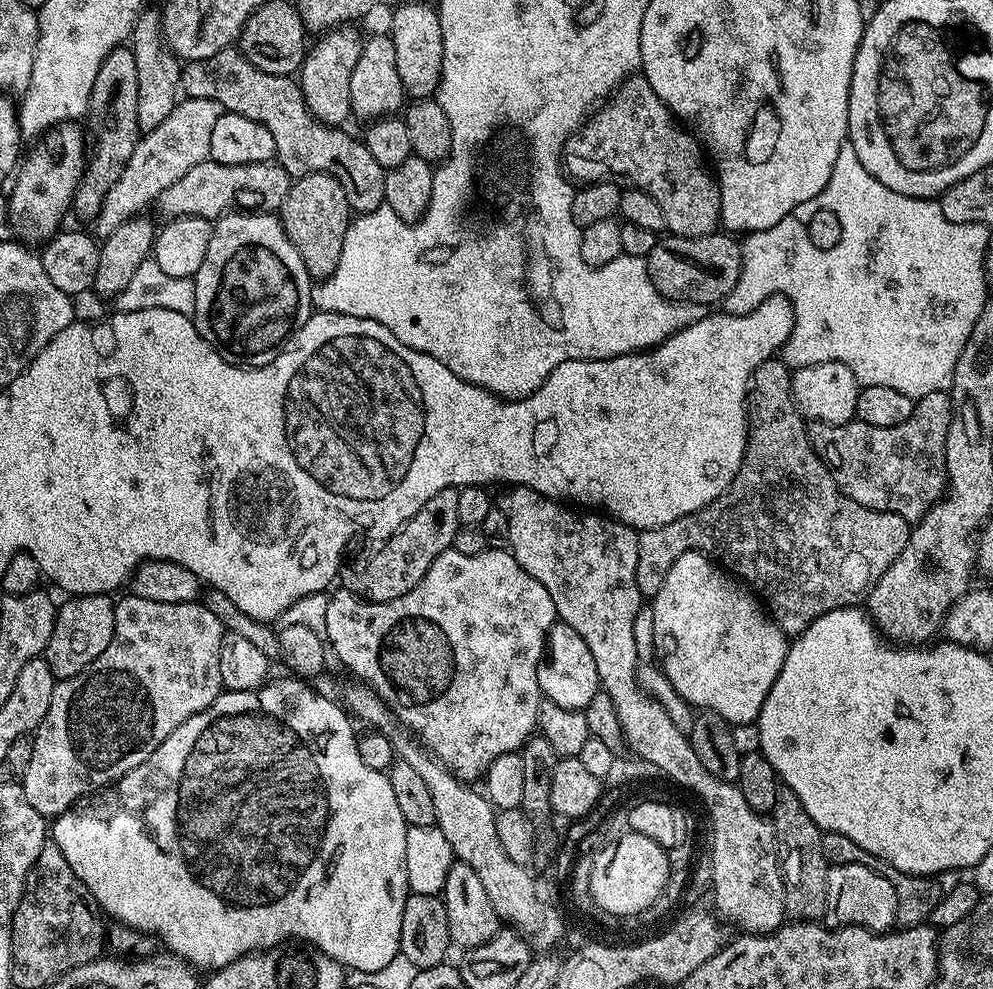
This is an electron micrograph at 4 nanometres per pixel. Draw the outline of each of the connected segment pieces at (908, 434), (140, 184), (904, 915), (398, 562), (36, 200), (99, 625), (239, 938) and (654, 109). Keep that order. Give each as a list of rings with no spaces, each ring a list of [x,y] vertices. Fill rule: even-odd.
[[[948,392],[926,394],[921,400],[915,401],[910,418],[898,426],[870,426],[861,420],[851,420],[845,424],[827,424],[811,421],[808,424],[808,441],[818,458],[828,468],[828,473],[854,502],[879,512],[893,512],[903,520],[915,522],[921,520],[929,510],[940,501],[948,486],[948,471],[946,470],[946,430],[950,430],[952,417],[952,398]]]
[[[189,96],[176,103],[158,130],[143,133],[134,146],[134,154],[130,154],[130,162],[126,162],[126,170],[122,170],[122,178],[110,186],[106,202],[102,202],[102,210],[98,210],[94,221],[95,235],[103,238],[114,234],[122,222],[141,215],[147,204],[155,205],[166,186],[174,186],[182,174],[198,166],[198,162],[209,159],[210,134],[218,123],[221,111],[220,104],[210,98]]]
[[[824,832],[822,854],[828,859],[829,865],[861,864],[874,870],[874,874],[882,874],[882,878],[886,878],[886,882],[890,882],[890,886],[894,886],[894,894],[898,898],[895,923],[897,929],[913,928],[925,923],[931,917],[934,906],[938,906],[938,902],[942,902],[944,895],[950,890],[954,890],[954,886],[961,883],[962,880],[959,871],[939,872],[933,876],[911,876],[894,866],[890,866],[890,862],[862,850],[862,846],[858,846],[858,842],[850,842],[850,838],[846,838],[846,834]]]
[[[455,488],[438,490],[414,518],[407,520],[393,536],[387,537],[380,548],[368,560],[368,565],[353,578],[351,587],[365,601],[373,604],[390,602],[394,598],[402,598],[402,594],[410,594],[418,582],[430,570],[434,558],[442,554],[447,548],[452,547],[456,532],[462,527],[458,518],[458,491]]]
[[[76,122],[61,123],[53,128],[49,128],[42,136],[35,141],[36,148],[27,149],[26,155],[23,157],[22,163],[19,165],[18,171],[15,173],[14,181],[16,180],[16,185],[13,186],[12,192],[7,193],[8,197],[8,209],[10,210],[10,218],[12,219],[13,225],[17,229],[20,228],[36,228],[36,232],[43,238],[48,238],[53,235],[61,227],[60,224],[64,220],[64,215],[69,215],[70,209],[72,207],[72,199],[76,193],[76,188],[80,185],[80,180],[84,177],[84,165],[86,163],[86,132],[83,127],[79,128],[80,124]]]
[[[72,596],[56,609],[54,630],[50,634],[50,642],[44,648],[42,659],[48,663],[57,680],[65,680],[74,674],[82,674],[106,646],[110,646],[110,638],[114,634],[113,597],[102,596]]]
[[[300,678],[291,679],[269,679],[260,688],[254,689],[253,692],[221,691],[217,700],[206,710],[186,718],[186,722],[182,722],[182,726],[178,726],[178,730],[174,730],[174,734],[170,734],[170,738],[166,738],[166,742],[162,742],[162,746],[158,746],[158,750],[154,750],[154,754],[150,754],[150,758],[146,758],[146,762],[142,762],[142,766],[134,766],[134,770],[130,770],[121,780],[117,780],[107,785],[103,790],[97,791],[87,802],[80,802],[73,807],[63,809],[60,815],[55,817],[50,824],[51,843],[56,844],[58,850],[62,850],[62,858],[66,858],[66,862],[70,862],[70,870],[74,870],[76,877],[84,883],[86,890],[105,917],[113,916],[117,925],[132,928],[135,932],[142,932],[155,938],[172,955],[181,956],[185,962],[191,964],[197,970],[203,970],[203,968],[208,968],[207,970],[225,968],[230,962],[234,962],[243,956],[249,956],[251,952],[273,948],[275,944],[283,944],[285,942],[303,942],[312,944],[318,950],[322,950],[327,956],[334,958],[339,964],[343,964],[345,969],[352,972],[373,972],[374,970],[382,970],[382,966],[386,966],[386,962],[390,962],[390,958],[394,958],[400,950],[402,910],[410,895],[408,879],[406,878],[406,834],[409,829],[408,823],[402,818],[402,810],[398,810],[398,801],[394,798],[394,790],[390,787],[387,772],[370,770],[370,766],[366,766],[366,762],[362,762],[362,758],[359,757],[358,746],[356,745],[358,732],[357,729],[352,729],[353,721],[350,719],[349,713],[337,701],[336,705],[330,697],[323,696],[320,692],[315,692],[308,685],[311,683],[305,682]]]
[[[643,75],[629,76],[611,99],[597,107],[573,132],[564,144],[562,167],[573,181],[580,180],[576,182],[581,185],[610,182],[650,194],[650,198],[655,198],[658,206],[662,206],[662,214],[666,214],[664,226],[671,235],[711,236],[721,227],[720,186],[713,169],[706,163],[706,153],[700,141],[673,116]]]

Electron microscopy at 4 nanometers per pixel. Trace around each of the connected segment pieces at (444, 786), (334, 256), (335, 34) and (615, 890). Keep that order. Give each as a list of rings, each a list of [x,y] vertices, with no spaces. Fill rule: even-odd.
[[[351,682],[344,688],[345,709],[357,721],[364,723],[369,729],[382,733],[394,746],[396,755],[402,762],[412,767],[426,782],[434,802],[435,825],[446,834],[446,842],[450,842],[453,857],[459,863],[470,866],[474,874],[478,874],[486,895],[490,897],[490,906],[494,906],[496,915],[505,925],[511,926],[536,950],[552,950],[564,936],[564,920],[556,908],[551,908],[536,893],[536,884],[532,881],[529,870],[523,864],[515,864],[502,850],[502,842],[498,842],[496,829],[496,812],[487,795],[475,792],[475,787],[456,777],[445,764],[440,763],[423,744],[393,716],[388,704],[373,688],[359,682]]]
[[[325,172],[295,177],[278,215],[290,242],[294,242],[294,250],[302,254],[308,275],[313,278],[332,276],[338,266],[338,258],[342,258],[344,235],[350,223],[346,190],[342,190],[338,178]]]
[[[351,23],[340,25],[338,28],[329,28],[327,32],[315,37],[316,45],[307,49],[304,64],[298,73],[300,92],[304,96],[304,104],[316,120],[333,126],[343,125],[344,119],[352,116],[352,103],[350,102],[350,74],[354,74],[354,65],[358,63],[358,54],[362,43],[362,35]]]
[[[625,831],[593,858],[588,872],[587,890],[604,916],[636,916],[665,894],[668,887],[670,863],[666,848],[653,837]]]

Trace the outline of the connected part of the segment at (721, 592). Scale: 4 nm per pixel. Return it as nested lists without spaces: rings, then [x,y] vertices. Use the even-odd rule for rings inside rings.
[[[687,552],[670,566],[670,574],[666,574],[662,590],[651,597],[650,606],[654,610],[654,646],[658,663],[670,686],[682,694],[685,702],[693,709],[726,718],[731,725],[759,721],[762,706],[786,662],[790,640],[761,607],[757,597],[705,553]]]

